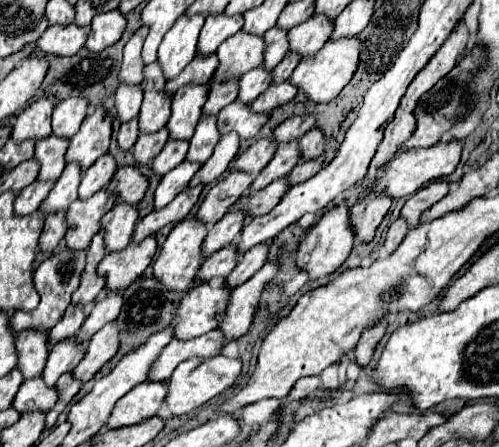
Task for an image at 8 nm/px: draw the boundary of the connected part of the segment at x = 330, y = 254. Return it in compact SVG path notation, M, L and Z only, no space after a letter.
M341 205L341 207L335 207L335 209L329 209L321 221L303 235L303 239L299 241L299 249L297 249L297 257L295 257L295 265L309 273L309 279L321 279L321 277L327 277L331 273L335 273L343 261L349 257L351 253L351 247L355 243L355 237L351 233L351 227L349 227L349 207Z

